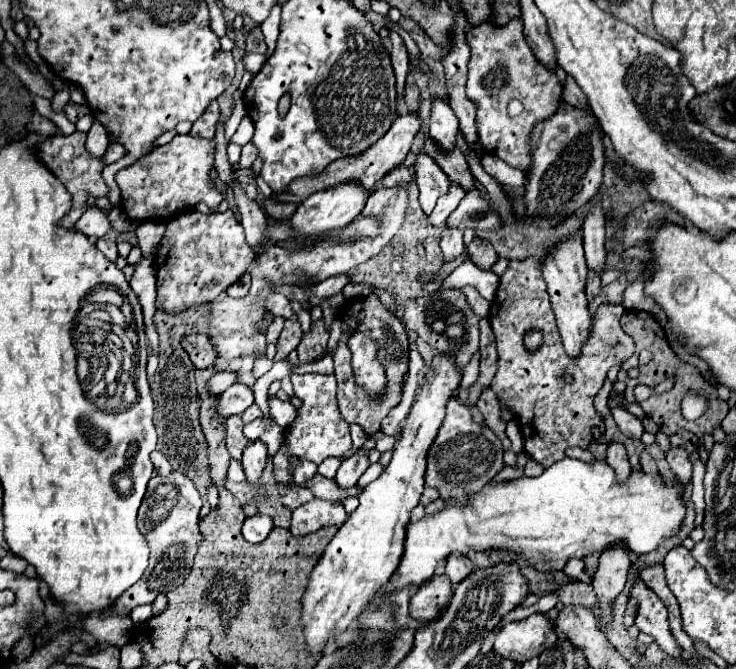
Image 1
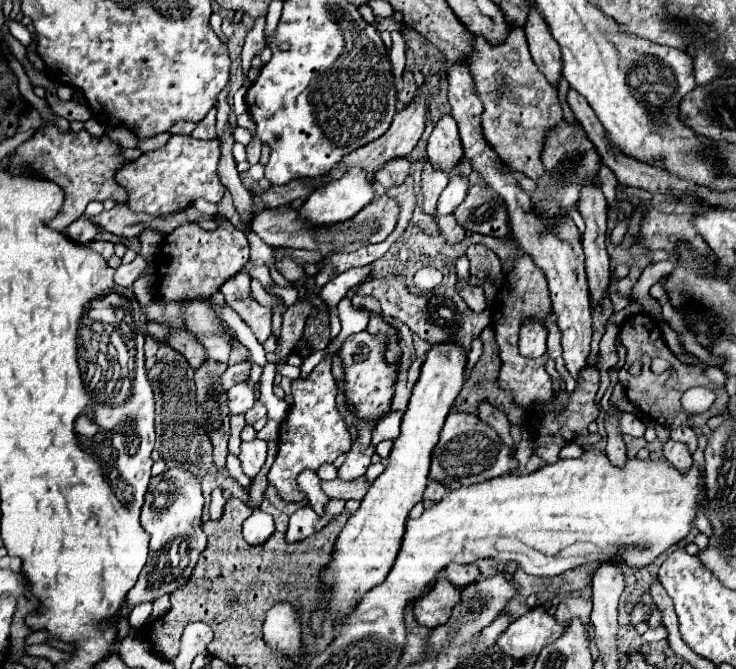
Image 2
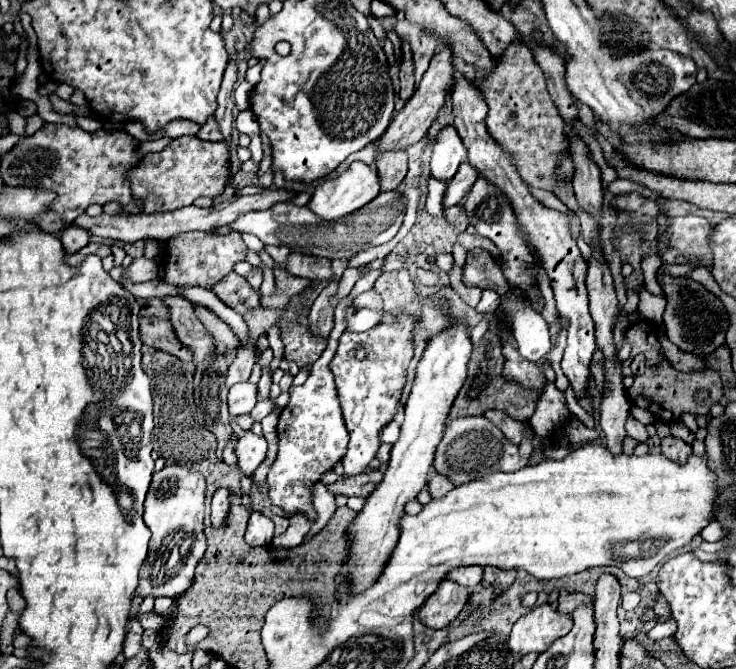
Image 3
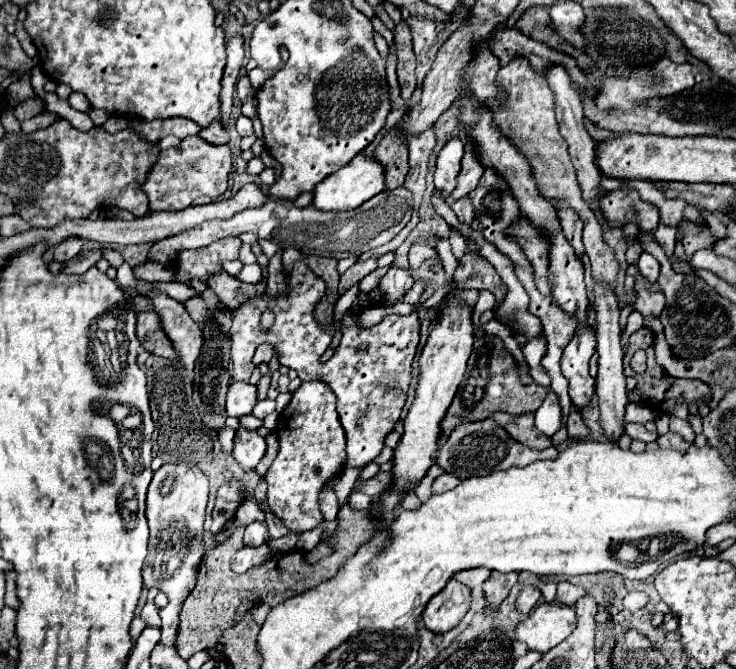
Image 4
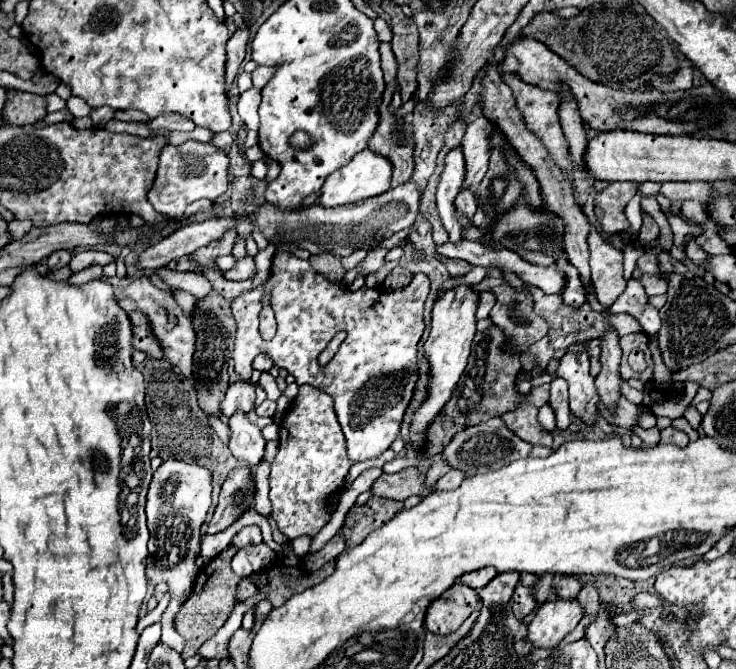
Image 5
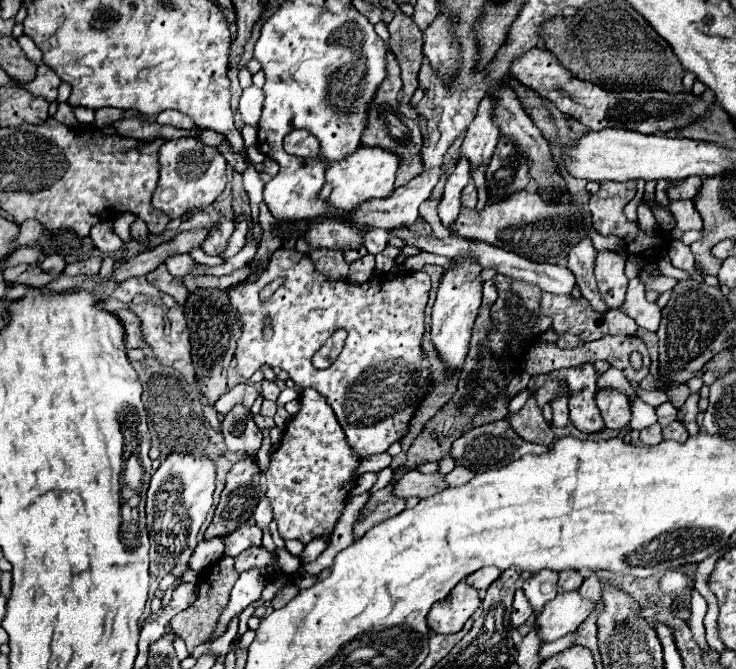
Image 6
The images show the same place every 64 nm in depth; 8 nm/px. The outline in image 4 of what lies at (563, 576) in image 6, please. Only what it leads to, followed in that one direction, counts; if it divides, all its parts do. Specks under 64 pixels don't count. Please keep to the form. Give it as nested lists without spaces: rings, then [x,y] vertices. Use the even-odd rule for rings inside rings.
[[[560,582],[560,584],[558,584],[556,600],[558,600],[560,604],[574,606],[574,604],[578,602],[578,598],[580,598],[580,596],[584,596],[584,594],[586,594],[586,592],[584,592],[584,588],[580,588],[580,586],[572,586],[572,584],[568,584],[568,582]]]

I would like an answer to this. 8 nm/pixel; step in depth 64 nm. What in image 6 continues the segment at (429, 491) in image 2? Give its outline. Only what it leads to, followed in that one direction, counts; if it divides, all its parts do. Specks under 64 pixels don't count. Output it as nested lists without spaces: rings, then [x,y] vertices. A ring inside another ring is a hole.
[[[456,466],[450,474],[446,474],[444,476],[444,480],[446,480],[446,484],[448,486],[462,486],[462,484],[466,484],[470,478],[474,476],[474,472],[470,470],[470,468],[464,468],[464,466]]]

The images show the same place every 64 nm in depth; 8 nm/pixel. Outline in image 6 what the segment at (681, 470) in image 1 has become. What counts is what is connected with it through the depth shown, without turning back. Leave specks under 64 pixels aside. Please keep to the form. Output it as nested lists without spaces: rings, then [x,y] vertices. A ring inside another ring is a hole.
[[[674,420],[670,426],[666,426],[662,434],[664,434],[664,440],[676,440],[676,442],[688,440],[688,432],[680,420]]]

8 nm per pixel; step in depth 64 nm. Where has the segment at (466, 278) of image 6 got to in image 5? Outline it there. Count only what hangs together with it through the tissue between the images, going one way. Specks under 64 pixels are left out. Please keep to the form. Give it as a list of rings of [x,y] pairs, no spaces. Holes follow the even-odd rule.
[[[456,286],[448,290],[440,300],[436,300],[432,308],[432,326],[430,326],[430,336],[424,344],[426,350],[426,360],[430,364],[430,382],[428,382],[428,394],[426,400],[420,404],[420,408],[414,412],[412,422],[410,422],[410,440],[406,444],[406,450],[412,450],[416,458],[424,458],[426,452],[426,434],[430,430],[430,424],[434,418],[440,414],[440,410],[446,406],[446,402],[452,398],[452,390],[456,388],[468,356],[470,356],[470,346],[472,338],[476,334],[476,308],[478,308],[478,294],[470,286]]]

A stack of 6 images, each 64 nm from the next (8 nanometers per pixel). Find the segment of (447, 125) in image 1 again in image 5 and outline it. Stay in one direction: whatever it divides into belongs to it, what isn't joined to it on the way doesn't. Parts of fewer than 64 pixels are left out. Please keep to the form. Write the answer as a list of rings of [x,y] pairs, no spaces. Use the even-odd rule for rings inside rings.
[[[452,148],[446,158],[444,158],[444,170],[438,182],[436,190],[436,202],[438,202],[438,212],[442,218],[442,224],[446,232],[450,232],[450,242],[458,244],[462,234],[460,224],[454,220],[454,198],[460,190],[460,184],[464,182],[464,158],[462,158],[462,148]]]

